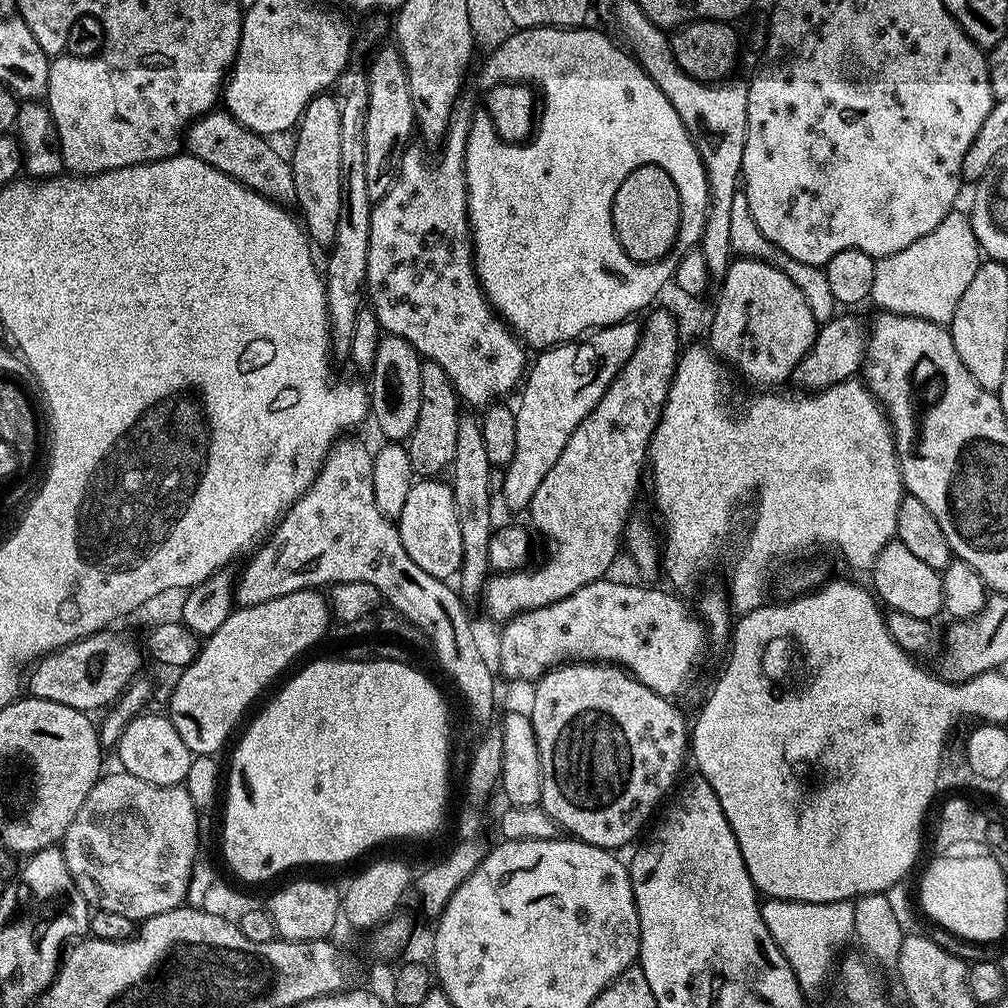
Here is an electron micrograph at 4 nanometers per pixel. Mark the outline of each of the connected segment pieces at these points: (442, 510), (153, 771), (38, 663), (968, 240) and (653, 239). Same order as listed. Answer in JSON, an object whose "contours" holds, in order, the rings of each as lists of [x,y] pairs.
{"contours":[[[[438,478],[415,481],[406,496],[396,525],[406,552],[422,570],[443,581],[459,573],[462,536],[459,533],[457,510],[454,509],[453,490],[449,483],[442,483]]],[[[141,714],[132,719],[120,735],[119,742],[114,745],[114,752],[120,759],[119,767],[134,774],[134,778],[142,778],[142,782],[158,786],[183,785],[190,771],[192,752],[186,746],[186,742],[182,742],[178,730],[174,730],[167,715],[148,715]]],[[[101,630],[93,632],[91,636],[84,636],[81,640],[76,640],[72,644],[67,644],[64,648],[58,648],[55,652],[49,652],[37,659],[31,665],[32,673],[27,673],[26,688],[33,697],[38,700],[49,700],[70,706],[79,712],[89,714],[95,713],[95,708],[99,710],[107,709],[120,699],[120,693],[127,688],[128,684],[137,679],[140,668],[140,656],[142,652],[128,640],[123,640],[120,636],[115,636],[112,630]]],[[[955,208],[930,232],[905,250],[877,259],[870,298],[881,311],[920,317],[949,325],[958,299],[980,269],[982,253],[973,232],[971,217]]],[[[643,160],[635,164],[616,184],[612,191],[612,217],[610,226],[614,234],[626,238],[630,258],[645,264],[646,262],[662,262],[670,250],[674,250],[678,230],[675,221],[680,218],[680,184],[664,164]]]]}

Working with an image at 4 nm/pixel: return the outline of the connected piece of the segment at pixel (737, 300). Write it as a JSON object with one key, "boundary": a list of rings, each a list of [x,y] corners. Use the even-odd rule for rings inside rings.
{"boundary":[[[751,258],[733,259],[719,287],[720,301],[717,302],[716,313],[712,316],[712,351],[729,365],[732,363],[742,375],[764,384],[760,386],[775,385],[772,384],[775,380],[787,381],[794,366],[802,362],[806,350],[812,348],[818,331],[810,302],[806,302],[804,292],[798,290],[798,286],[794,286],[794,282],[790,282],[790,278],[786,278],[784,271],[775,264]]]}

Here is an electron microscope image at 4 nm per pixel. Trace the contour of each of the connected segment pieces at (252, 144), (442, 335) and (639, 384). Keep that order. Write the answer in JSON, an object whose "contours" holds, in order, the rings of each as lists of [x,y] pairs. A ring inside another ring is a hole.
{"contours":[[[[214,110],[195,118],[185,127],[182,144],[189,155],[214,166],[214,170],[245,184],[260,196],[267,196],[281,206],[296,204],[294,174],[289,159],[285,155],[282,157],[269,139],[242,126],[226,110]]],[[[463,102],[456,104],[452,111],[452,117],[449,118],[448,131],[439,145],[440,153],[437,156],[428,157],[422,149],[415,148],[415,146],[405,148],[390,190],[386,190],[386,194],[381,200],[373,203],[372,217],[370,218],[370,250],[366,254],[366,300],[369,305],[372,303],[372,312],[376,315],[377,322],[384,327],[385,333],[410,342],[410,346],[414,346],[414,350],[420,353],[424,360],[432,360],[438,366],[442,366],[442,370],[446,372],[450,382],[456,388],[457,397],[465,405],[468,406],[469,404],[472,408],[483,410],[489,404],[504,398],[504,395],[512,387],[515,389],[521,383],[526,372],[526,360],[524,364],[526,348],[516,333],[500,319],[496,309],[489,304],[488,297],[484,295],[484,290],[480,286],[480,279],[476,276],[476,261],[472,255],[472,229],[468,227],[468,187],[464,177],[466,142],[470,134],[473,111],[474,108],[471,103],[469,105],[463,104]]],[[[649,311],[648,321],[643,321],[634,354],[630,354],[602,398],[570,434],[570,442],[558,454],[558,462],[550,466],[550,474],[534,490],[526,515],[532,519],[531,527],[548,539],[548,560],[537,568],[528,566],[519,572],[489,575],[482,601],[485,610],[499,622],[507,622],[519,612],[570,598],[582,586],[605,579],[616,555],[622,552],[624,529],[633,515],[632,502],[640,486],[640,467],[645,467],[648,441],[660,421],[660,409],[668,396],[682,348],[677,318],[668,311],[655,311]]]]}

